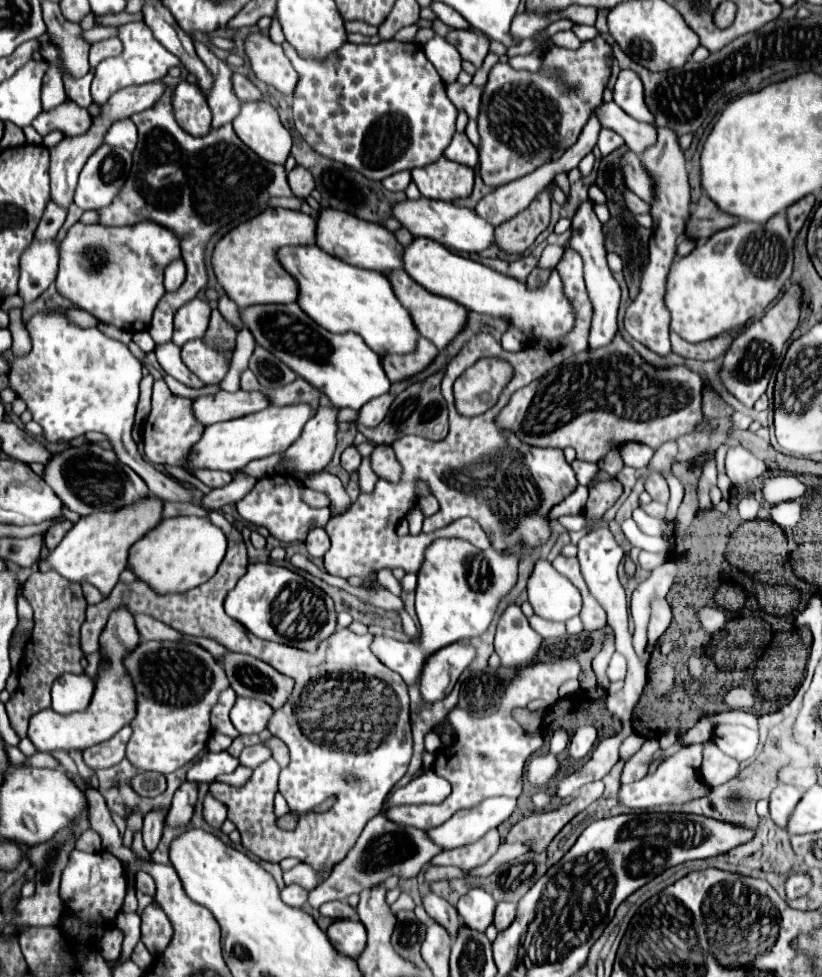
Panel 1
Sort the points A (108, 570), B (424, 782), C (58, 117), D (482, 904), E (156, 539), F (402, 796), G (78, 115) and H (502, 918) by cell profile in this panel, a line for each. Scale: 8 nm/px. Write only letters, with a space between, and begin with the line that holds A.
A
B F
C G
D
E
H

